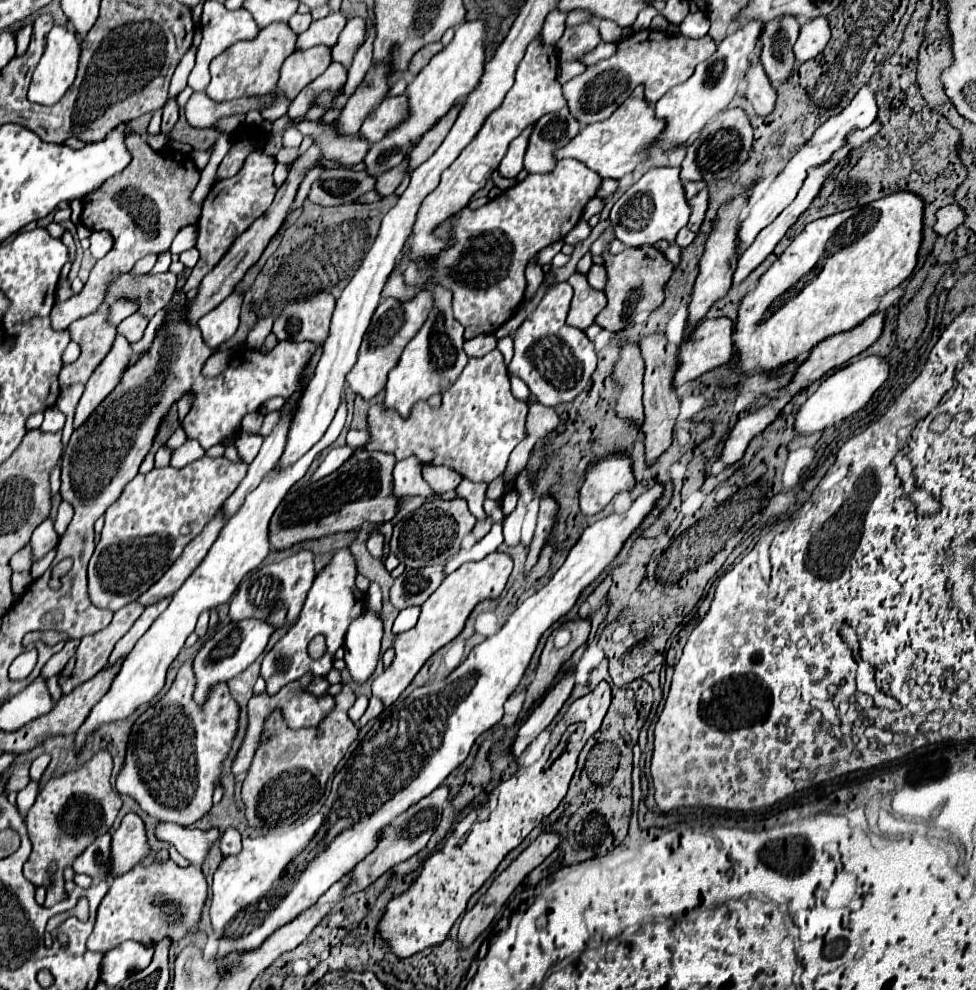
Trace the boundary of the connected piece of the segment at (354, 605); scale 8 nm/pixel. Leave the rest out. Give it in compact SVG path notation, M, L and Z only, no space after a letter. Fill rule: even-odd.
M348 549L336 551L330 565L314 579L314 585L306 597L306 603L300 611L296 625L292 625L288 633L264 655L260 677L266 681L268 695L276 695L282 687L300 679L304 673L312 673L316 677L328 675L328 671L332 669L332 657L336 649L342 647L350 621L354 621L354 617L358 617L358 613L362 613L362 607L364 607L364 597L356 589L354 577L356 577L356 565L354 565L352 553ZM318 633L326 637L326 653L314 661L308 655L308 643Z

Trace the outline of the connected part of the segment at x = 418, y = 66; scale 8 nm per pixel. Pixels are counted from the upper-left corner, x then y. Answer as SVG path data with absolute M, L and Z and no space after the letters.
M432 43L432 45L426 45L419 50L410 61L408 67L410 73L414 76L417 75L438 51L442 51L442 43Z

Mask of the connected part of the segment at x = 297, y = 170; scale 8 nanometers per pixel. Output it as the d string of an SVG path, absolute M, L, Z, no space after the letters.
M312 145L300 159L296 159L296 161L292 163L292 169L290 169L290 173L288 173L288 179L286 179L284 185L278 189L276 199L274 199L274 203L270 205L270 209L268 209L260 219L256 219L256 221L234 241L234 245L228 249L228 253L222 257L222 261L202 279L198 297L188 305L186 317L188 317L190 323L198 323L198 319L200 319L202 315L206 315L206 313L212 311L216 305L220 305L220 303L234 291L234 287L242 281L242 277L246 275L246 271L260 259L260 255L262 255L262 251L268 247L270 239L276 235L276 231L278 231L280 225L284 223L284 219L286 219L286 215L288 215L288 211L290 211L290 205L292 205L292 201L294 201L294 197L296 197L298 185L300 185L300 181L302 181L304 175L306 175L306 169L312 167L318 159L322 159L322 153L318 151L316 145Z

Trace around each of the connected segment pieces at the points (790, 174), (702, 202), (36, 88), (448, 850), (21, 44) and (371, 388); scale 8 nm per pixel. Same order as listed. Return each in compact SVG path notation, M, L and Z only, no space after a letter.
M862 87L856 97L848 103L848 107L844 111L840 111L838 115L830 117L826 123L822 123L814 135L800 147L800 151L788 161L788 165L782 169L782 173L770 183L770 187L764 191L764 195L760 199L756 199L750 207L750 215L742 221L742 227L740 227L740 233L738 233L738 241L740 241L740 253L744 253L750 243L756 239L756 235L770 223L774 221L792 201L794 197L798 195L808 171L812 167L818 167L826 161L832 159L832 155L842 149L846 143L848 143L848 135L856 129L866 129L874 119L876 119L876 111L878 111L878 105L876 105L876 99L874 99L874 91L870 87Z
M708 189L698 191L688 203L690 203L690 209L692 209L690 221L688 221L688 229L696 233L700 229L700 225L702 225L702 221L704 221L706 209L708 209Z
M56 25L50 35L48 35L48 43L44 49L44 55L38 63L38 67L34 69L34 77L30 83L30 91L28 91L28 99L40 105L54 105L62 99L62 95L66 93L66 89L74 83L76 77L76 69L78 69L78 57L80 57L80 45L76 39L76 33L70 27L60 27Z
M602 681L588 695L576 699L562 717L562 721L552 729L550 741L544 751L544 759L550 757L552 749L558 745L564 729L570 723L581 723L582 726L571 735L566 751L548 767L548 771L544 771L542 765L522 767L508 781L500 783L496 809L486 813L484 817L478 815L480 813L478 809L472 809L454 827L444 847L424 861L422 871L414 881L414 885L386 905L384 915L376 927L376 933L398 959L406 959L424 949L442 945L454 921L466 911L468 899L498 869L502 859L514 847L518 847L524 841L524 837L546 815L550 815L560 805L576 770L578 756L587 740L600 729L608 705L610 705L610 685L606 681Z
M24 25L22 29L16 31L16 55L22 55L30 43L30 35L32 35L32 25Z
M428 291L418 293L408 303L398 303L398 301L388 299L388 301L382 301L378 305L378 309L376 309L376 313L372 317L372 323L370 323L366 335L364 335L362 347L358 351L358 361L352 367L352 371L348 373L348 377L346 377L350 389L356 395L360 395L364 399L372 399L380 389L384 389L388 371L392 367L396 367L396 363L398 363L398 359L400 359L406 343L416 335L416 331L426 321L430 305L432 305L432 299L430 299Z

